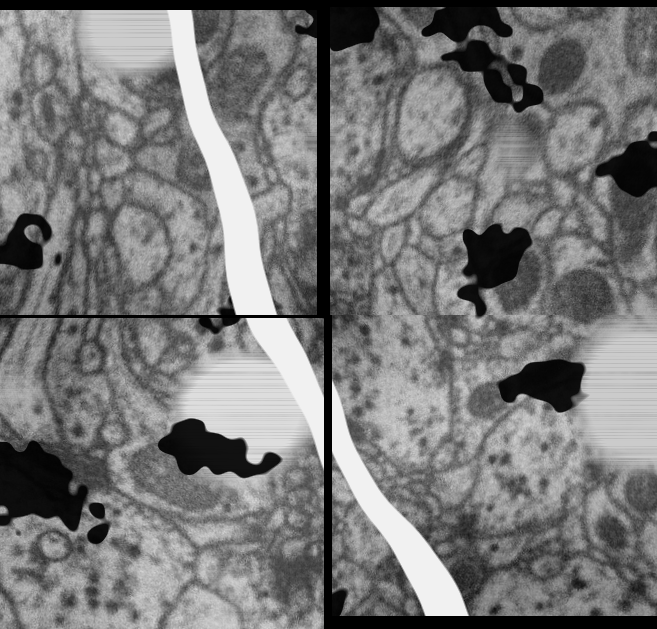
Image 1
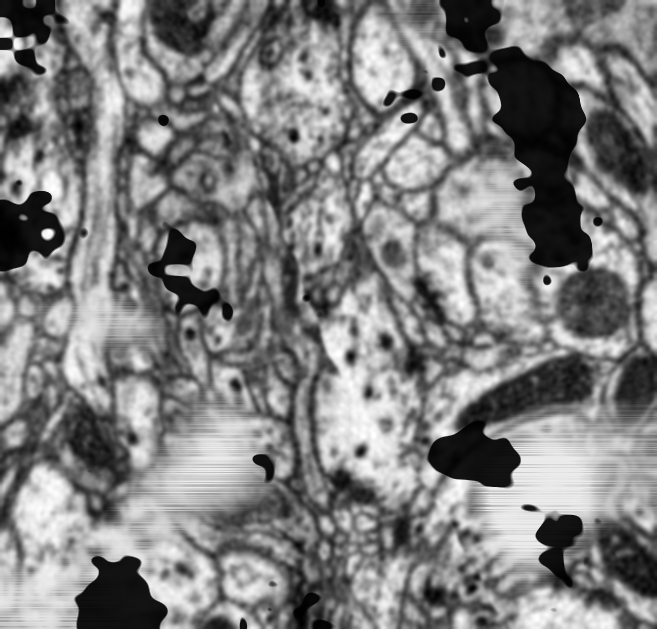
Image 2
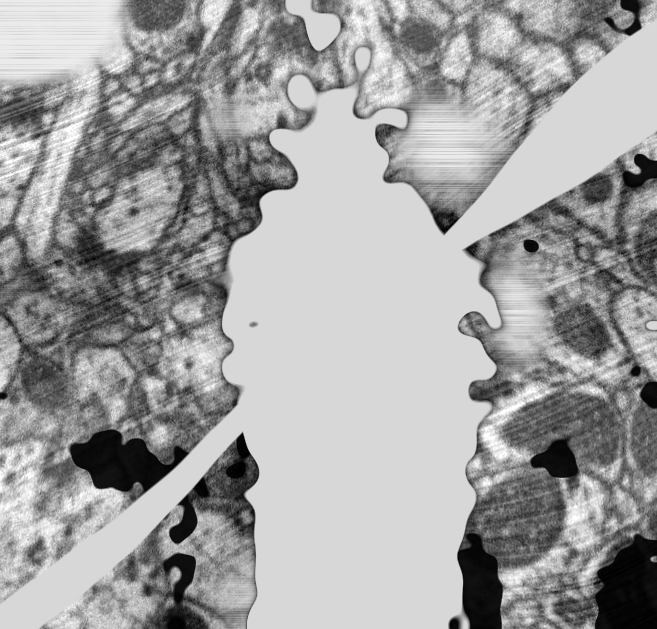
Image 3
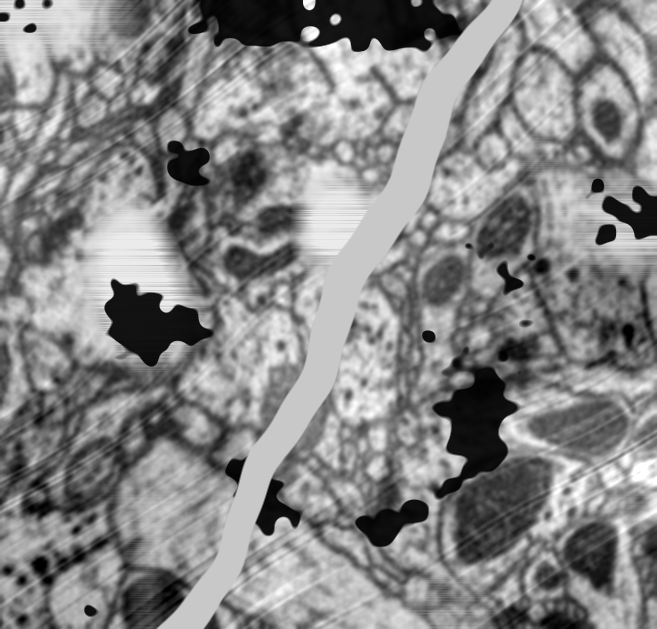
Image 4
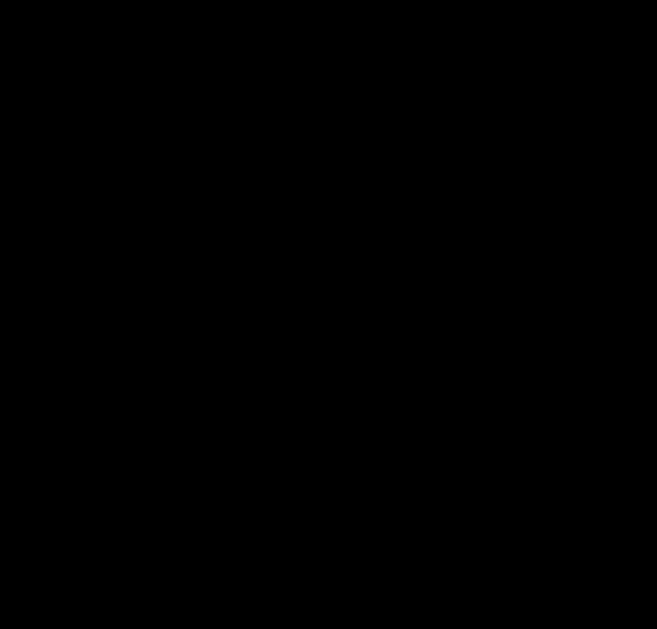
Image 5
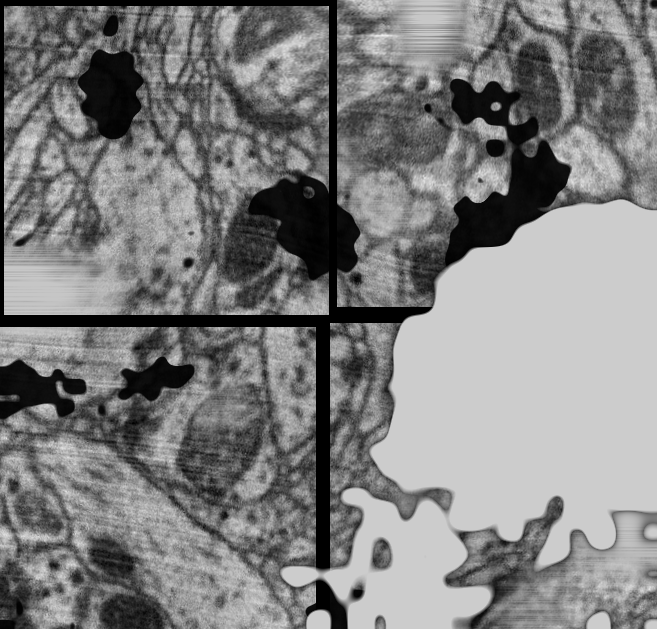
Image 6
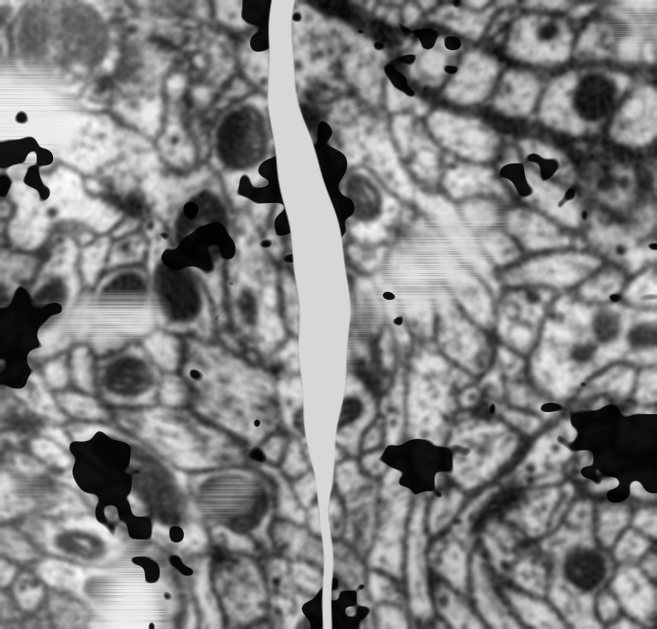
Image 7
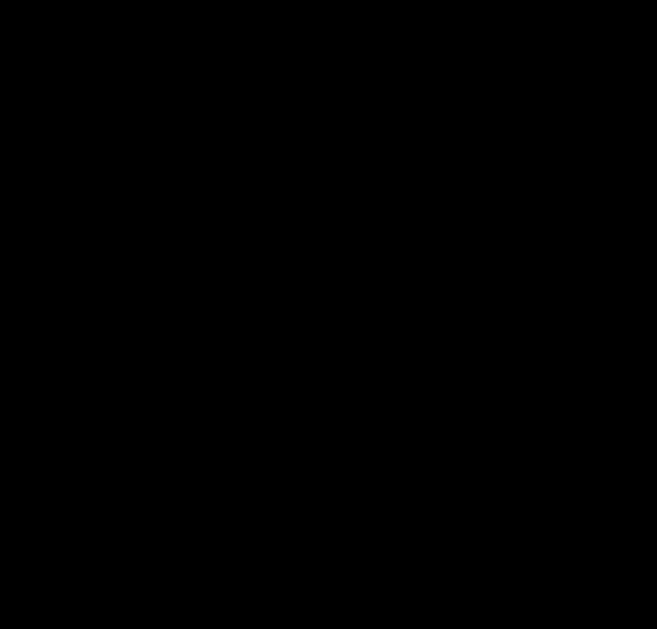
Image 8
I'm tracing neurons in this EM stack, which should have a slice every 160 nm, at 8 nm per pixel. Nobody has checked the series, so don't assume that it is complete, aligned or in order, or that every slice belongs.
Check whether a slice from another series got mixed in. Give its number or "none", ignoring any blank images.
7

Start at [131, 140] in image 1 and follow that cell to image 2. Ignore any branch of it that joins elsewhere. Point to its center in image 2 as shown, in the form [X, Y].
[154, 138]

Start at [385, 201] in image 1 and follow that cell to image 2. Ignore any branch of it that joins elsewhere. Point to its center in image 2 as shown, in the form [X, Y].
[369, 158]

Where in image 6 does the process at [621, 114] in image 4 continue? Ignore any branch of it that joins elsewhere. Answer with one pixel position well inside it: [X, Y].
[542, 70]

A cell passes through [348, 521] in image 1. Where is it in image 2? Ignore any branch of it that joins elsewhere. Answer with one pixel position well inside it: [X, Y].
[460, 412]

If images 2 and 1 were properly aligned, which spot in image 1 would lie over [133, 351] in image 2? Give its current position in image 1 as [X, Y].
[68, 360]

